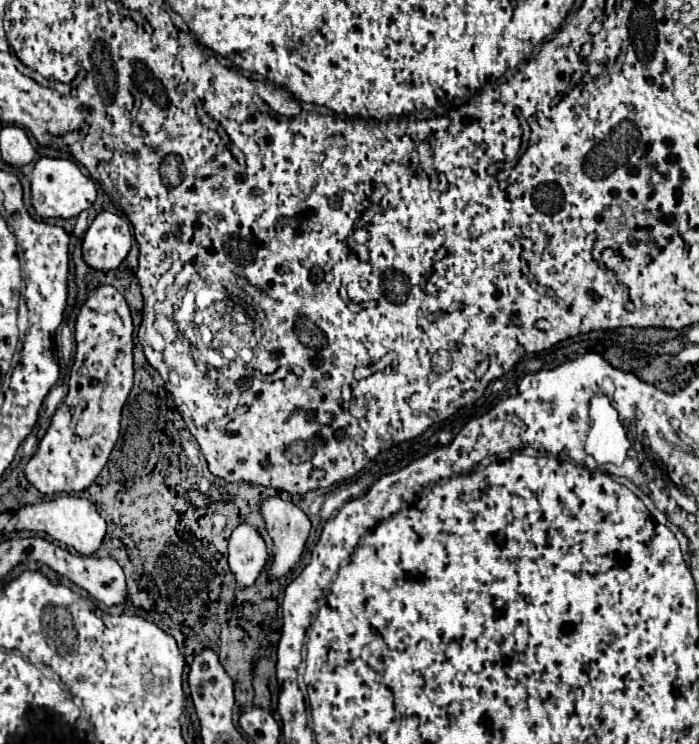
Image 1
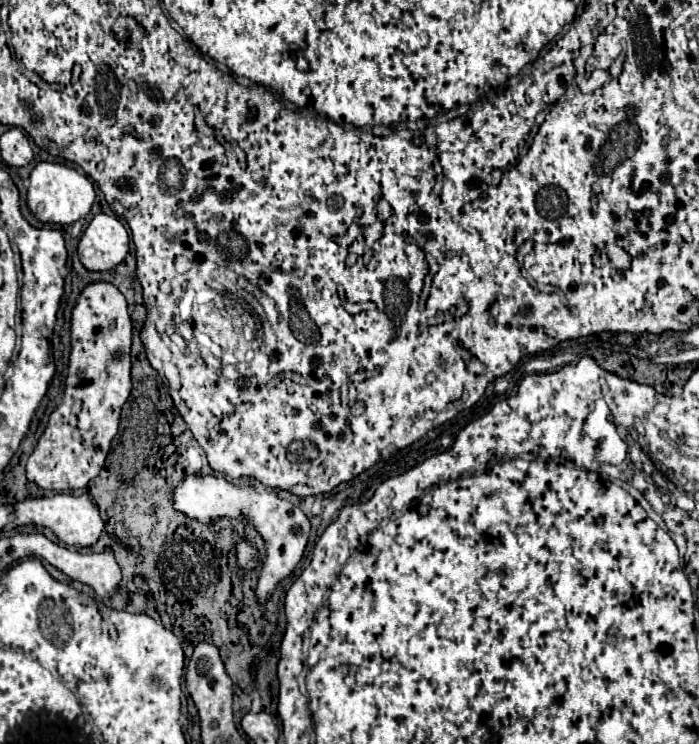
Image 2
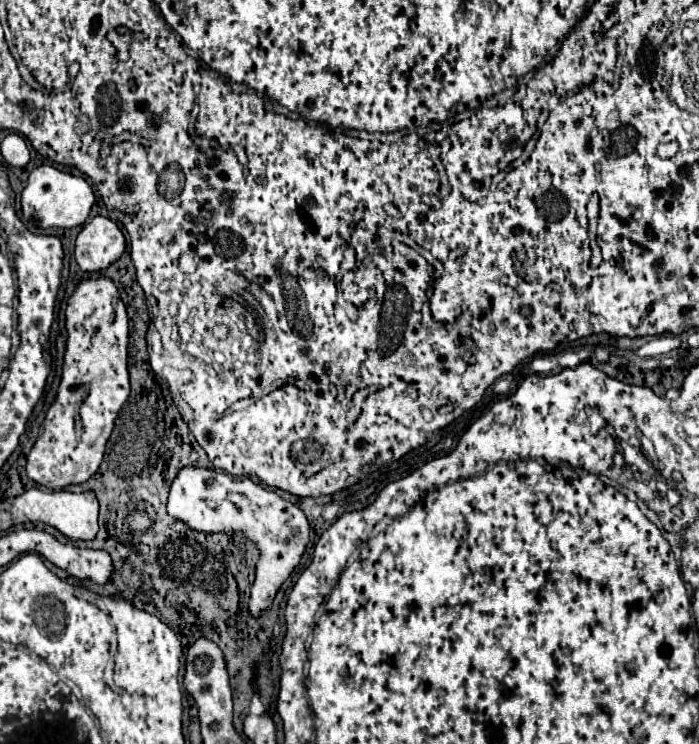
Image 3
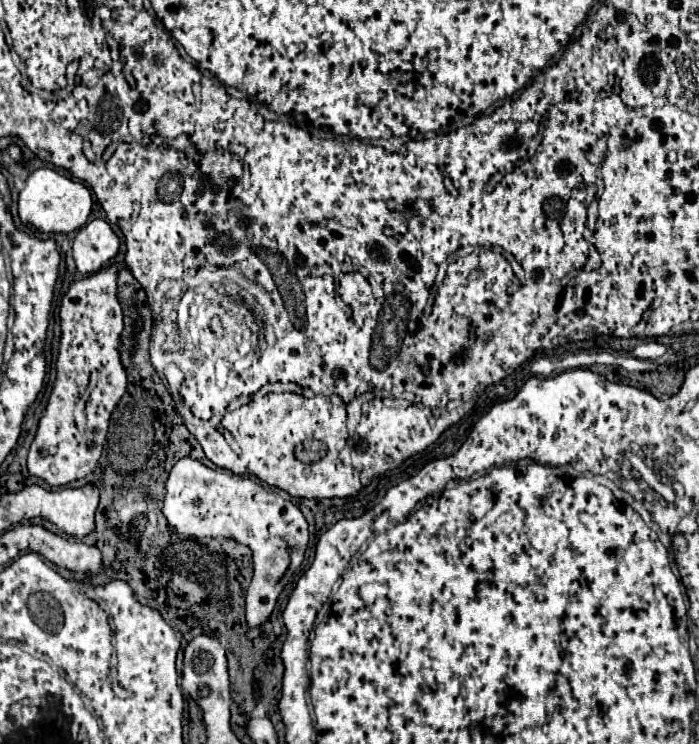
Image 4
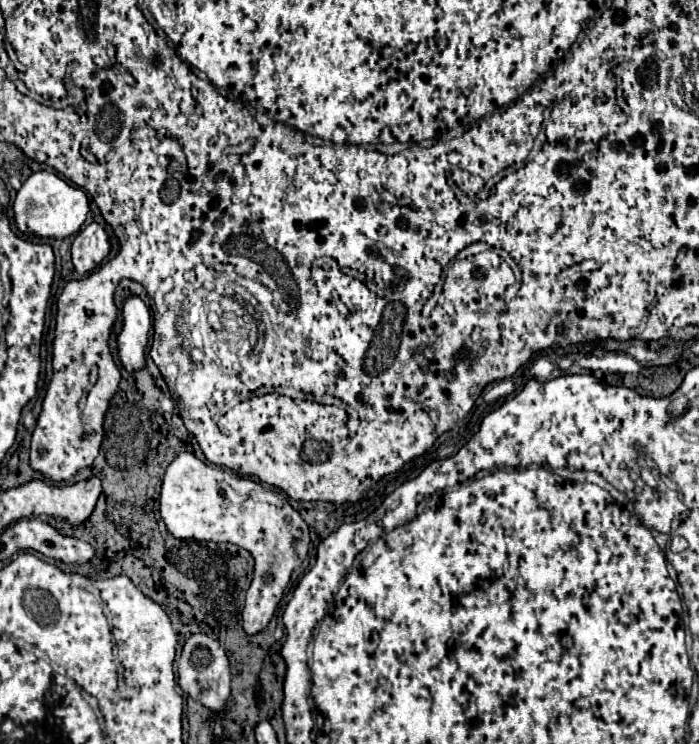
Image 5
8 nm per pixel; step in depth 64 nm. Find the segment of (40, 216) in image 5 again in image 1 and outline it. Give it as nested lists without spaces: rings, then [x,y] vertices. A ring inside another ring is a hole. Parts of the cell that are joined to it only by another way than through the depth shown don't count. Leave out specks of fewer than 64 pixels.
[[[40,158],[32,170],[32,206],[42,218],[72,218],[96,200],[94,182],[68,158]]]

